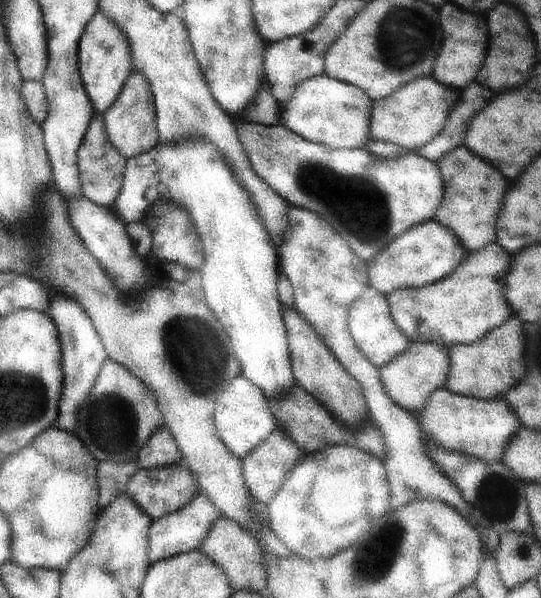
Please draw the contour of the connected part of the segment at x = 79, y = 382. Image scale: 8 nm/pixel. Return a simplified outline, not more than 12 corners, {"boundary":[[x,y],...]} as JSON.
{"boundary":[[59,292],[48,314],[64,348],[58,427],[77,412],[110,358],[79,302]]}

